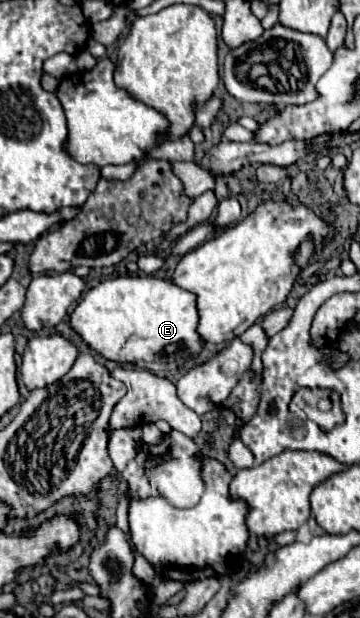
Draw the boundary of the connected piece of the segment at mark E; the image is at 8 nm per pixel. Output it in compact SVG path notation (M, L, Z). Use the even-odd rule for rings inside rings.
M125 275L103 280L95 288L87 290L69 314L69 324L81 336L83 344L101 354L105 360L113 360L120 365L132 364L151 372L177 372L179 366L193 360L193 354L201 352L203 340L197 334L197 322L195 296L177 288L173 282L153 275Z

